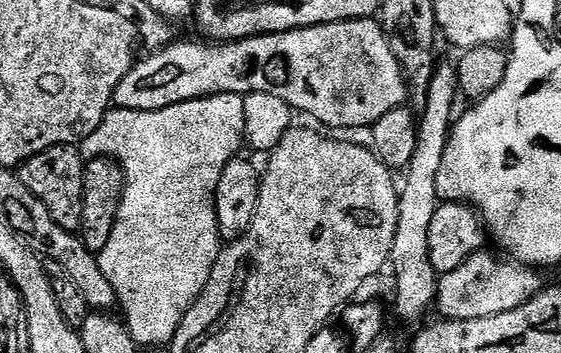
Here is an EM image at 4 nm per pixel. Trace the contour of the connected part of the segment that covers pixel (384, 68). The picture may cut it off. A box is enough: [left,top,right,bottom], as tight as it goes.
[114,18,410,130]

